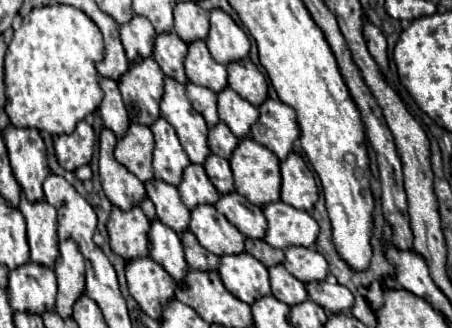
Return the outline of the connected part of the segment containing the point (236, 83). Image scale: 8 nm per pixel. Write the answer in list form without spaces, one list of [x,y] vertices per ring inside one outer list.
[[[250,59],[228,65],[228,85],[254,107],[260,107],[268,97],[268,83]]]

